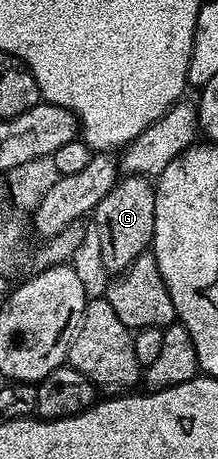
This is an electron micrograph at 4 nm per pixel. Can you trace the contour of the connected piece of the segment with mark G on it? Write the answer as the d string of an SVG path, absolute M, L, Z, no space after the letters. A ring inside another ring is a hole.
M123 176L116 181L115 186L97 204L90 215L89 222L95 225L95 242L99 245L99 262L108 270L108 275L118 276L137 260L137 256L148 253L153 240L153 212L155 211L155 187L152 179L147 176Z

